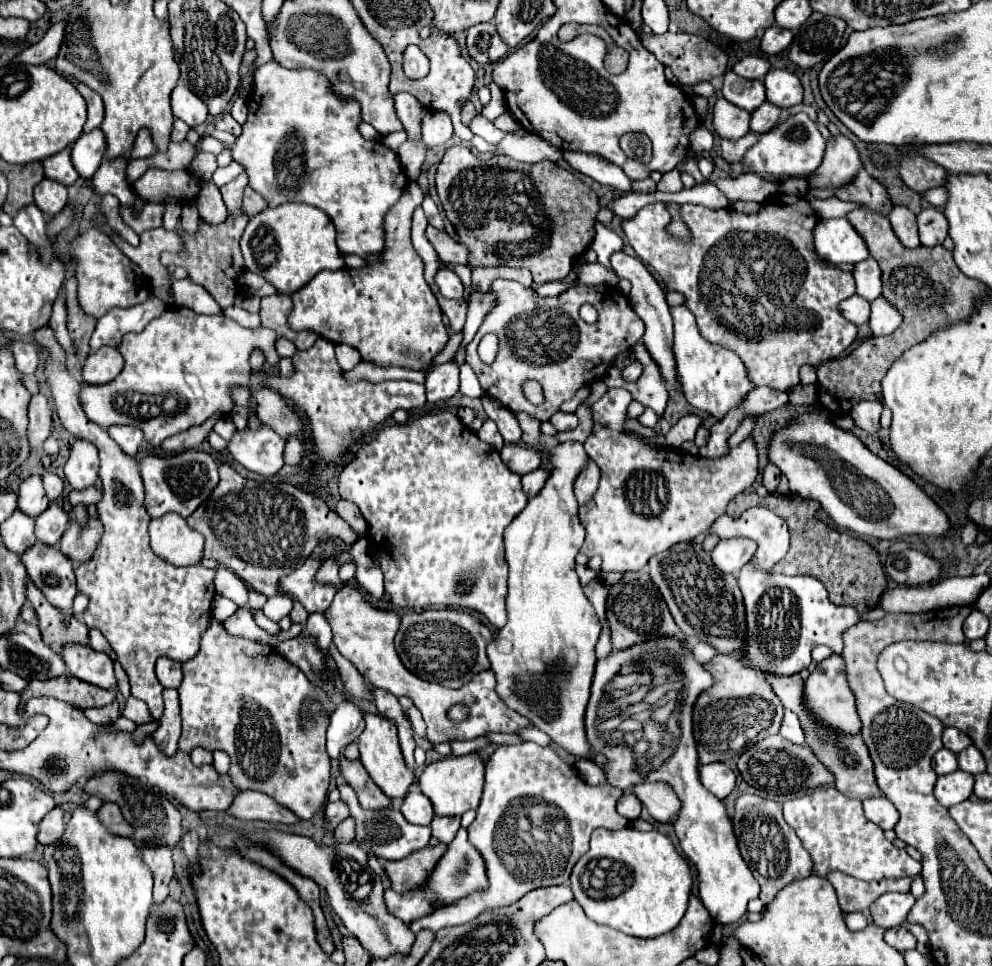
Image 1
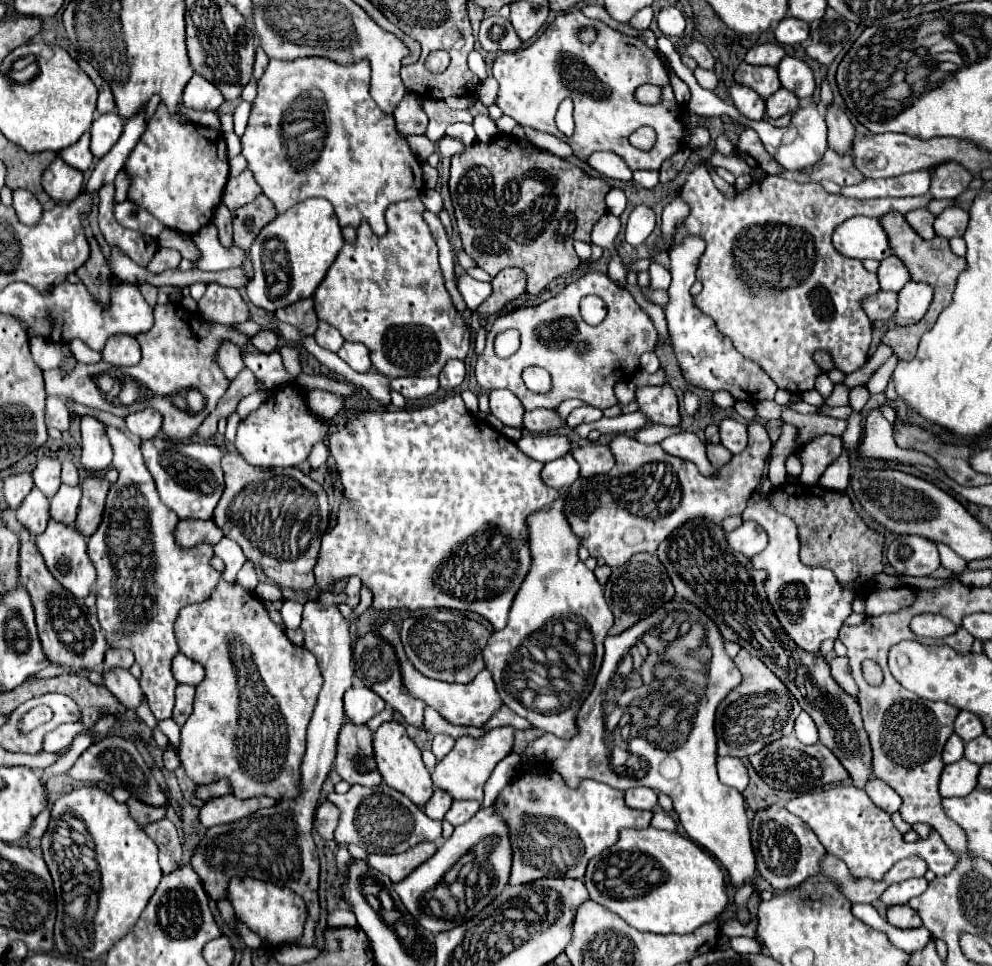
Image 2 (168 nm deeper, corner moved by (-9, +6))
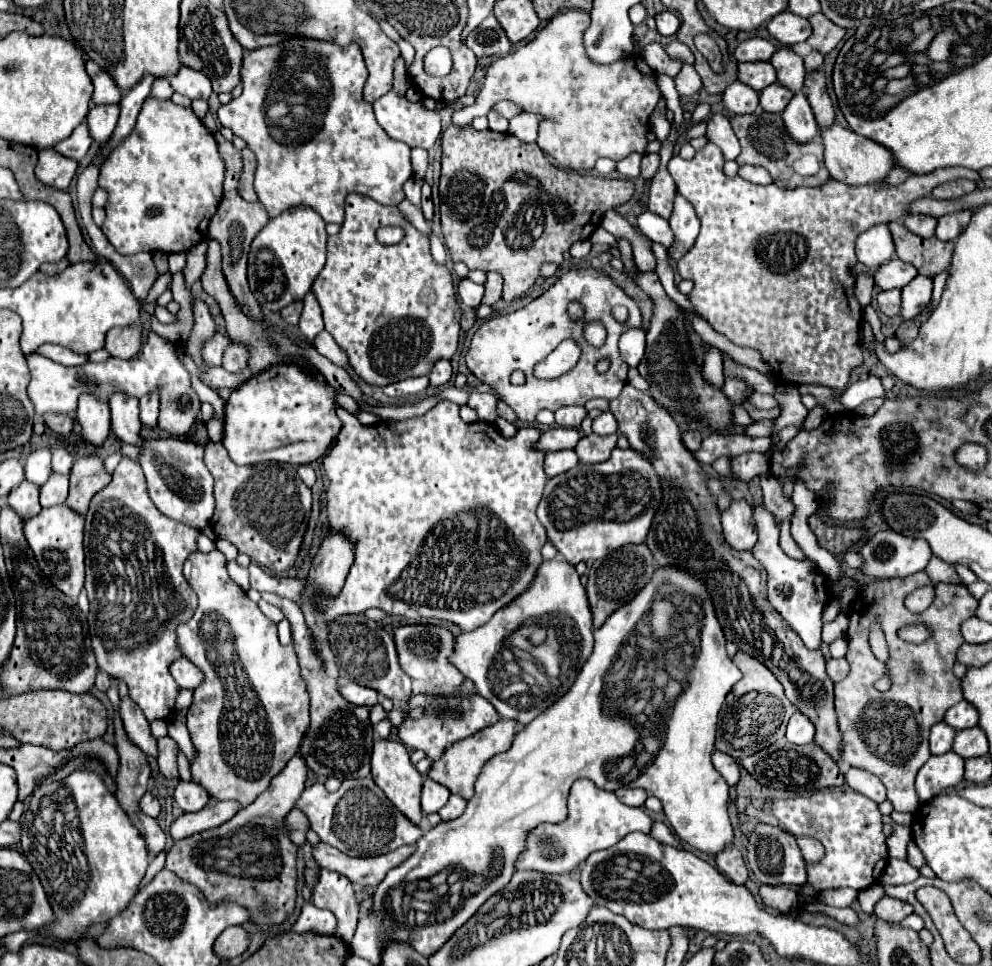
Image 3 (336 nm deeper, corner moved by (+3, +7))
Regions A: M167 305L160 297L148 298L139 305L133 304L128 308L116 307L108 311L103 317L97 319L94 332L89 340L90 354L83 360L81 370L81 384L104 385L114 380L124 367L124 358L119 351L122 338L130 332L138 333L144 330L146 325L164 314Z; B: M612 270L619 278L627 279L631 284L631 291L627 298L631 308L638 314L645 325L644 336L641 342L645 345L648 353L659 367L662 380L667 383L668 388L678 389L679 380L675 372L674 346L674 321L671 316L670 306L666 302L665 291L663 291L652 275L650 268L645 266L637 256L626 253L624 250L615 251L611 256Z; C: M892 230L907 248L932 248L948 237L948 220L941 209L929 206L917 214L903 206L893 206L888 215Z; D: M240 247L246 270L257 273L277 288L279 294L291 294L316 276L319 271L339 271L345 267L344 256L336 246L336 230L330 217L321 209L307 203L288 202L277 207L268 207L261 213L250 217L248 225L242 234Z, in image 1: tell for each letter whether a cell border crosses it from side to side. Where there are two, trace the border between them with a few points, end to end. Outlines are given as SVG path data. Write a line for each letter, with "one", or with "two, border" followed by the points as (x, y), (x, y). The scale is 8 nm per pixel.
A: two, border (118, 348), (105, 345), (91, 352)
B: one
C: two, border (917, 214), (916, 227), (918, 240), (921, 245)
D: one

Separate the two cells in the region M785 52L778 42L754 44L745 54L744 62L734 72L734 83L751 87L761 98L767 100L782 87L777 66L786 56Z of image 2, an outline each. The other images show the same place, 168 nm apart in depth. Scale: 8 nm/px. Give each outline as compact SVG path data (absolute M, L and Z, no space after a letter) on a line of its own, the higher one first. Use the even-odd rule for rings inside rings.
M778 42L756 45L747 51L744 62L758 66L779 66L780 61L786 56L784 47Z
M741 62L733 77L734 83L751 87L761 98L766 100L782 87L778 70L775 67L751 65Z

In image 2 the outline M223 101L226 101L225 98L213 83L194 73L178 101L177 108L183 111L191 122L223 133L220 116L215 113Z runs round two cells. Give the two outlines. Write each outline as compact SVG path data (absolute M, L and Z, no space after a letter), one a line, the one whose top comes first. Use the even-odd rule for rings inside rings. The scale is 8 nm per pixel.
M194 73L189 83L187 83L182 100L189 108L214 112L219 109L223 101L226 101L221 91L213 83L197 73Z
M182 98L178 101L177 108L179 111L183 111L184 114L189 117L191 122L203 125L204 127L209 127L210 129L216 129L216 131L221 131L221 133L223 133L220 116L218 116L214 111L189 108L184 104Z

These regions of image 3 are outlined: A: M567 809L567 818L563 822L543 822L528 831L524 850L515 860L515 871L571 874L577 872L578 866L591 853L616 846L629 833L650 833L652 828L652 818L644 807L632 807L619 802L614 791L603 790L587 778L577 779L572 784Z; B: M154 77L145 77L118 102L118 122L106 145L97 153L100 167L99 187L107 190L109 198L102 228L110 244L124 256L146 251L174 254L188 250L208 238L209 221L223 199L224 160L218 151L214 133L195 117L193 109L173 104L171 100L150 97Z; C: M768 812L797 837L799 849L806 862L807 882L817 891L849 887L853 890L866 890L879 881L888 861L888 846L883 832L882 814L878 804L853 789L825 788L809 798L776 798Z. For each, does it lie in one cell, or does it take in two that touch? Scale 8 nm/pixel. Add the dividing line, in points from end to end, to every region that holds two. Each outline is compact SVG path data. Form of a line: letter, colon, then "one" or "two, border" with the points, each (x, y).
A: one
B: two, border (149, 97), (142, 102), (132, 130), (99, 165)
C: two, border (797, 837), (814, 838), (822, 845), (824, 850), (824, 856), (820, 860), (806, 865)

